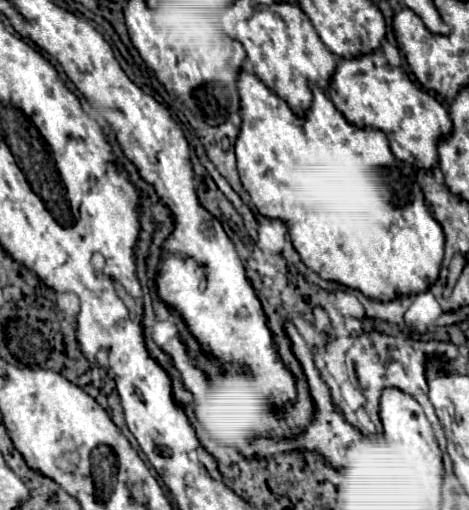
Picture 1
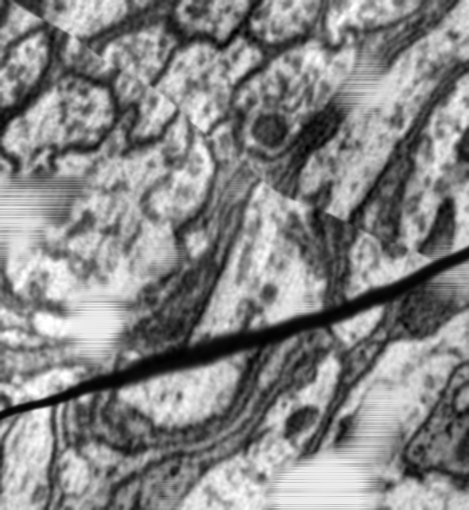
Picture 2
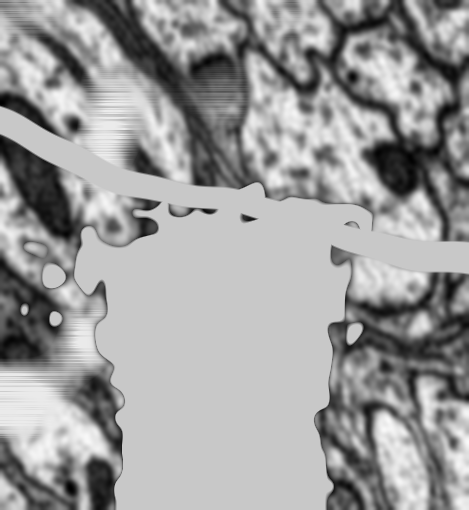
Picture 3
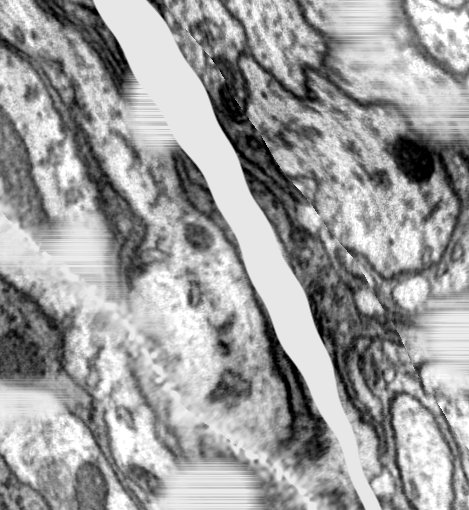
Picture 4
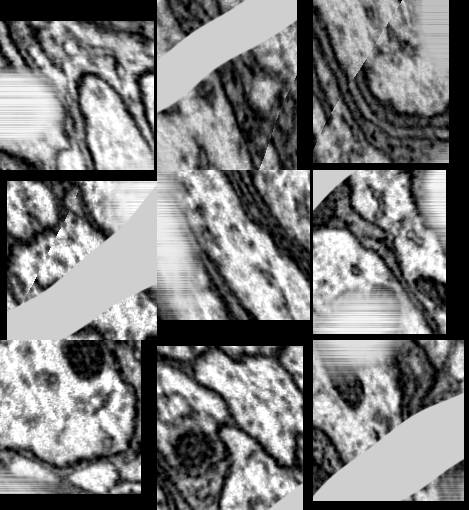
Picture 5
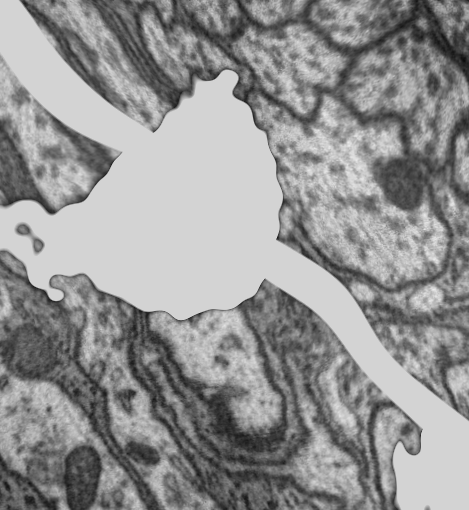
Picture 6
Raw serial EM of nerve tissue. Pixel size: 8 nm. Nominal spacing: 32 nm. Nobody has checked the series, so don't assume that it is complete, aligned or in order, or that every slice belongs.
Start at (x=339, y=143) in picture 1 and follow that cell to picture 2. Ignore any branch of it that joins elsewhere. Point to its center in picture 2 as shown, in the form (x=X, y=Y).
(x=108, y=216)

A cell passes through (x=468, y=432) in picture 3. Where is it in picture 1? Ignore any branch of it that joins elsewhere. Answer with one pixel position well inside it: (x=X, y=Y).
(x=468, y=410)

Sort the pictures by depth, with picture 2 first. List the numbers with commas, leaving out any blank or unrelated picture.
2, 5, 4, 6, 1, 3

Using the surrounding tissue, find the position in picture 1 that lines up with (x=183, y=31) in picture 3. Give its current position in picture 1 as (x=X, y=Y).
(x=177, y=53)

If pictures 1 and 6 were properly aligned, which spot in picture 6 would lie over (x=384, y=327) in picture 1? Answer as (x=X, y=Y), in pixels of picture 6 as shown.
(x=394, y=311)

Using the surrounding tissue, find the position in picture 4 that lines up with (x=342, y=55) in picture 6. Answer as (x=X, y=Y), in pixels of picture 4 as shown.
(x=315, y=33)

